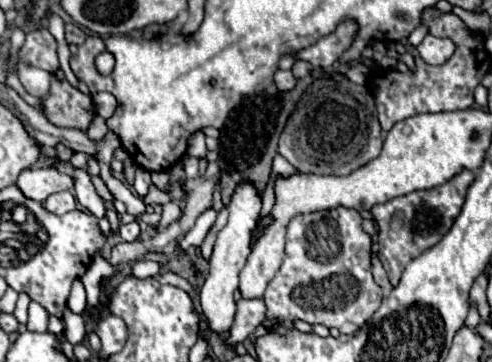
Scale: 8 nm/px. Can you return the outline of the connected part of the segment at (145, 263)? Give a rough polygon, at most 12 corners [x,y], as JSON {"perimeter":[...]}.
{"perimeter":[[137,260],[131,266],[133,278],[153,278],[161,270],[159,262]]}

